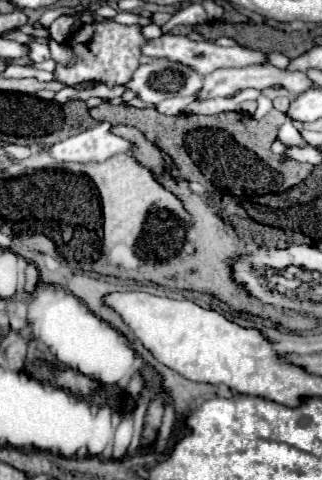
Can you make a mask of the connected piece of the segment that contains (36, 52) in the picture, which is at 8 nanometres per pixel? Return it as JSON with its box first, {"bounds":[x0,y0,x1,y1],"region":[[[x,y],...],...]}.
{"bounds":[29,41,51,63],"region":[[[31,41],[29,43],[31,51],[29,51],[29,57],[35,61],[35,63],[43,63],[45,59],[51,59],[51,53],[49,53],[49,47],[37,43],[37,41]]]}

